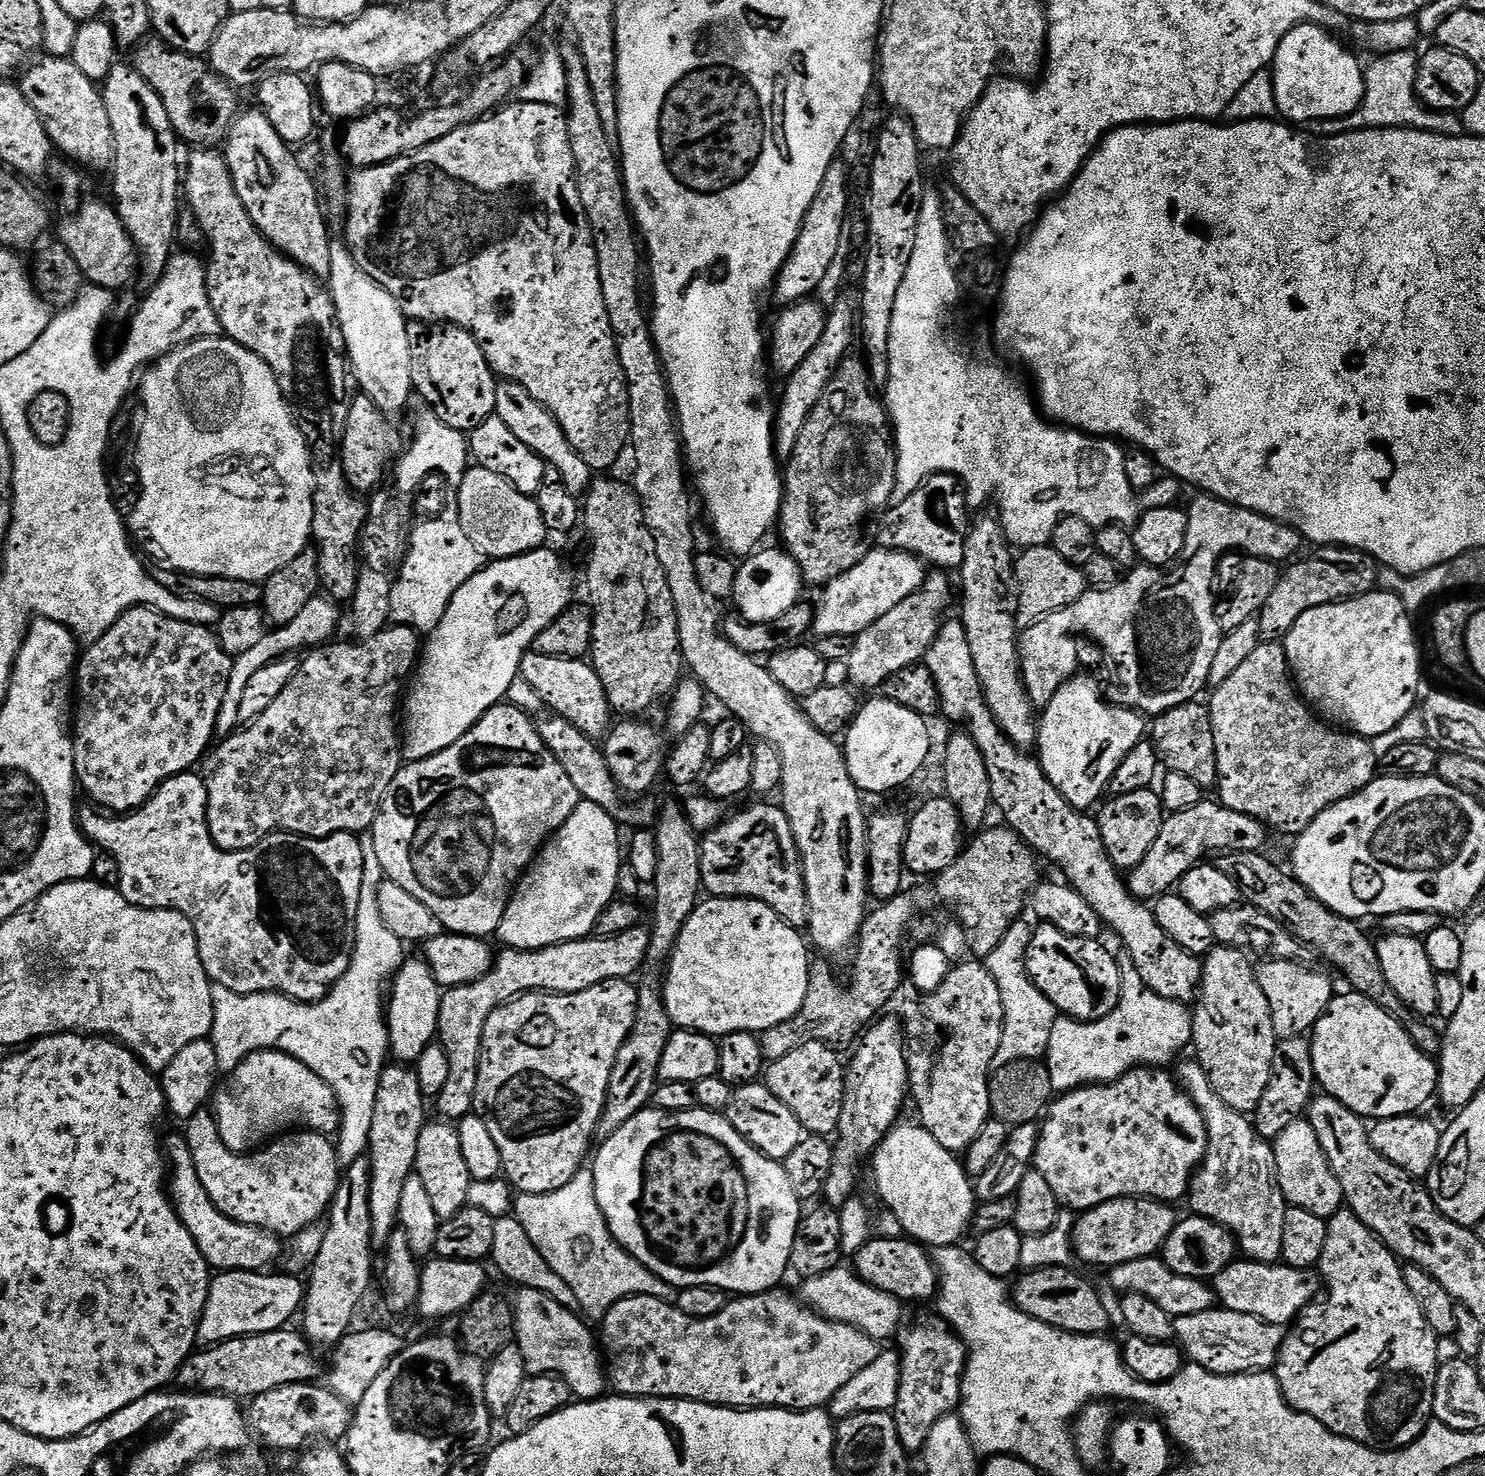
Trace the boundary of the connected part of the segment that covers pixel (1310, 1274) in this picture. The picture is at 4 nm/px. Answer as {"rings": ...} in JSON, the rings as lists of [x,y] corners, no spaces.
{"rings":[[[1237,1258],[1230,1266],[1226,1266],[1226,1270],[1217,1274],[1210,1287],[1219,1307],[1262,1318],[1262,1322],[1288,1326],[1295,1321],[1303,1308],[1321,1295],[1322,1280],[1315,1271],[1307,1268],[1290,1268],[1283,1262],[1259,1264],[1257,1260]]]}

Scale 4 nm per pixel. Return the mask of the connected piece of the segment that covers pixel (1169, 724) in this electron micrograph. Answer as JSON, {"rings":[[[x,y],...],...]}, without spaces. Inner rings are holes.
{"rings":[[[1189,702],[1182,706],[1174,706],[1155,717],[1150,724],[1150,743],[1156,749],[1159,763],[1167,771],[1186,774],[1186,778],[1198,782],[1201,790],[1208,790],[1216,782],[1214,726],[1210,722],[1208,704],[1200,703]]]}

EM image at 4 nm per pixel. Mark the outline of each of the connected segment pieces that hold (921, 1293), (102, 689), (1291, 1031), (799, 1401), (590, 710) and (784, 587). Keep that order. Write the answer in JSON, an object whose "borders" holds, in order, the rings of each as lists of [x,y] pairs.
{"borders":[[[[880,1236],[868,1240],[866,1246],[856,1252],[854,1263],[856,1275],[898,1301],[928,1300],[937,1295],[936,1265],[932,1263],[929,1249],[911,1238]]],[[[143,606],[123,612],[102,638],[83,649],[74,669],[72,745],[83,795],[85,792],[93,805],[109,813],[127,814],[142,807],[165,780],[195,769],[216,736],[218,710],[226,696],[232,662],[233,657],[224,653],[207,624],[186,622]]],[[[1264,958],[1255,965],[1255,969],[1258,986],[1266,1002],[1270,1002],[1270,1018],[1274,1022],[1277,1037],[1303,1036],[1311,1033],[1332,1002],[1334,989],[1331,982],[1322,973],[1307,968],[1304,962],[1294,960]]],[[[769,1290],[755,1294],[744,1294],[739,1298],[729,1299],[728,1304],[718,1314],[710,1318],[690,1318],[682,1314],[682,1310],[675,1304],[667,1304],[653,1296],[628,1296],[617,1302],[604,1315],[602,1327],[604,1333],[599,1333],[598,1340],[602,1345],[602,1356],[606,1361],[606,1380],[613,1393],[621,1396],[637,1398],[671,1398],[673,1400],[693,1400],[703,1404],[714,1404],[718,1408],[739,1408],[751,1410],[754,1408],[786,1408],[789,1410],[820,1410],[827,1406],[834,1398],[836,1391],[841,1390],[850,1378],[854,1378],[859,1371],[865,1370],[874,1358],[878,1358],[882,1351],[881,1345],[871,1340],[862,1330],[849,1324],[834,1322],[813,1312],[807,1304],[796,1300],[788,1292]]],[[[529,650],[520,663],[520,677],[533,687],[549,713],[566,718],[566,722],[578,726],[582,734],[600,738],[609,731],[614,709],[608,705],[606,690],[587,659],[550,658],[541,652]]],[[[761,547],[755,554],[749,555],[736,570],[736,585],[732,591],[734,601],[736,600],[735,611],[749,624],[774,622],[774,618],[782,618],[786,610],[801,603],[800,591],[805,591],[806,588],[800,567],[794,562],[794,558],[783,547],[768,547]]]]}

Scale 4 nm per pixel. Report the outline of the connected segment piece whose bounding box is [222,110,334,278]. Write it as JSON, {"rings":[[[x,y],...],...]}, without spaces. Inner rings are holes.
{"rings":[[[241,111],[228,129],[222,155],[228,161],[234,190],[250,214],[250,222],[272,243],[272,247],[302,266],[308,275],[327,278],[330,274],[330,250],[333,237],[328,237],[328,224],[320,209],[320,196],[308,172],[296,161],[291,147],[270,126],[263,111]]]}

